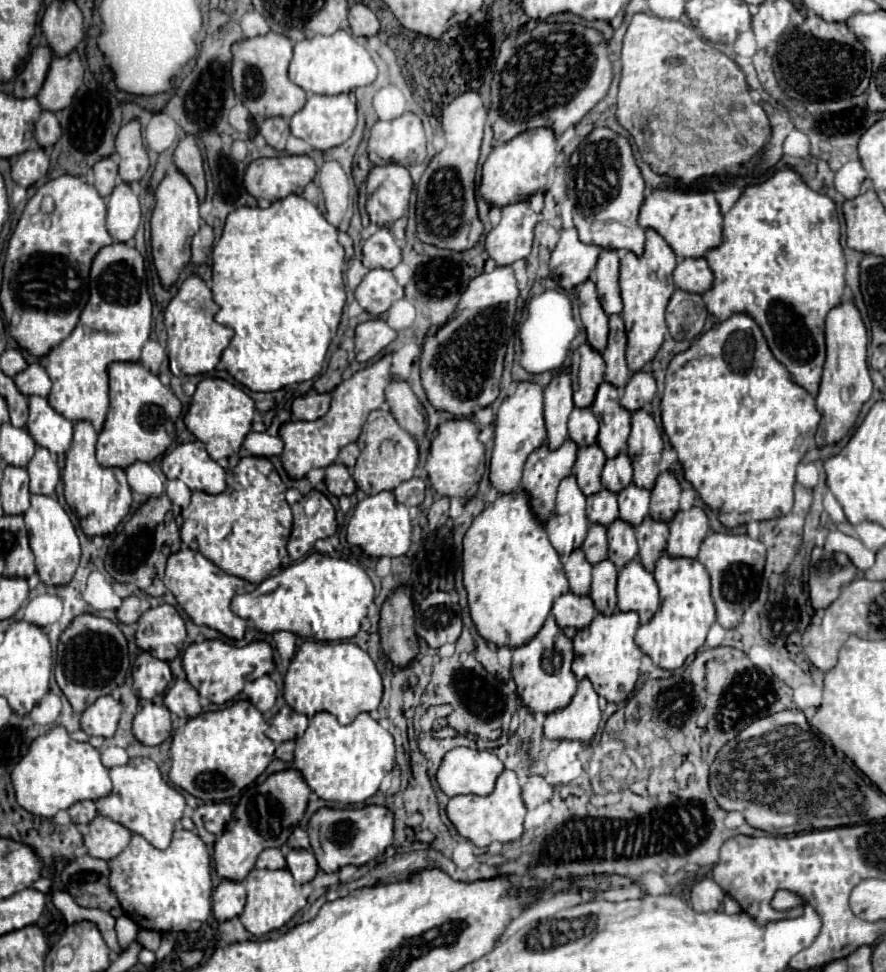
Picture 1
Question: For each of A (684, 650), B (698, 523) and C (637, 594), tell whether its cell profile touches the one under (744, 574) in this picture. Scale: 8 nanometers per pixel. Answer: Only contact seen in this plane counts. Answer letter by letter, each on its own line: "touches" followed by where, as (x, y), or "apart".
A: touches (710, 581)
B: touches (700, 544)
C: apart

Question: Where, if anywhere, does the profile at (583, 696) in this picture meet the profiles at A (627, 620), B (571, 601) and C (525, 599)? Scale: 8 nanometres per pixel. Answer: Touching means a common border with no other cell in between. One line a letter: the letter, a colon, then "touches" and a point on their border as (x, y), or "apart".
A: touches (592, 687)
B: apart
C: apart

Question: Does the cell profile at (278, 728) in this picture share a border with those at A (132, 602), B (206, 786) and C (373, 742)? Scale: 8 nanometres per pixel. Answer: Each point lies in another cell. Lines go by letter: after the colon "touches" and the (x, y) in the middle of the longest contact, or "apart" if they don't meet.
A: apart
B: touches (267, 735)
C: touches (304, 730)

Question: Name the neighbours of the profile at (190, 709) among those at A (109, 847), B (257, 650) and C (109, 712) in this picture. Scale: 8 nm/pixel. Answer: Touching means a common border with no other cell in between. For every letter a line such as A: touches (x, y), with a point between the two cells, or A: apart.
A: apart
B: touches (194, 687)
C: apart

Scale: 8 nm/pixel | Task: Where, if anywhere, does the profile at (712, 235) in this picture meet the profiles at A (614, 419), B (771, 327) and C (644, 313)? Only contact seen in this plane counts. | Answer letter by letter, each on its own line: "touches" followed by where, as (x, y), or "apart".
A: apart
B: touches (721, 237)
C: touches (664, 240)

